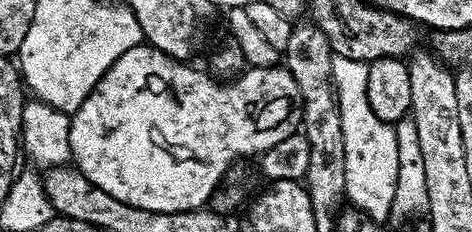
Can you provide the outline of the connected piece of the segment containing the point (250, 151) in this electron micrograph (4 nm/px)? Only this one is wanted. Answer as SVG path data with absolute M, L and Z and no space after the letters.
M140 45L127 49L107 69L105 75L95 84L93 91L79 105L77 111L71 115L69 120L69 154L77 170L83 172L87 177L87 181L91 181L91 185L99 185L99 189L103 189L103 193L111 193L111 197L123 201L123 205L135 205L135 209L151 209L155 213L196 211L208 204L214 189L221 184L221 179L227 173L227 169L232 167L234 163L238 162L242 157L249 157L245 155L259 157L266 148L277 145L279 141L283 141L284 138L291 137L292 134L299 131L299 124L303 119L301 91L297 87L297 82L293 79L293 74L284 66L250 66L244 73L238 74L235 81L226 82L229 83L226 87L221 83L216 83L216 81L221 81L214 78L208 70L206 70L207 72L200 71L197 67L189 66L191 65L188 62L173 59L150 45Z

